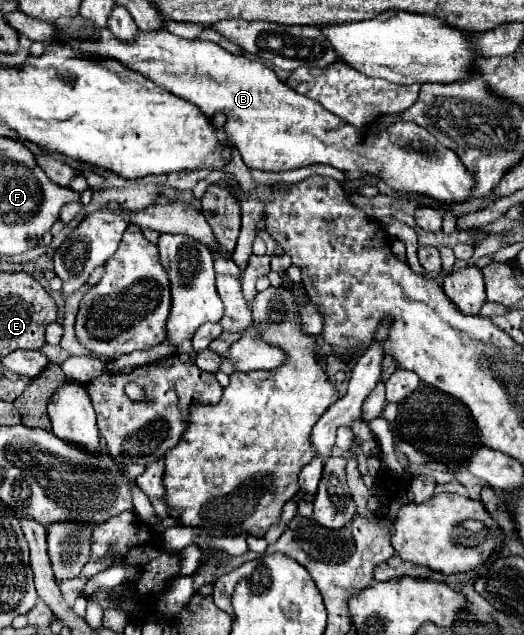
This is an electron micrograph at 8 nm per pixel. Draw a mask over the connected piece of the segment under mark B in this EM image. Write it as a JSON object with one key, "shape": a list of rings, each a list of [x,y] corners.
{"shape":[[[82,16],[76,18],[60,18],[60,22],[54,22],[56,34],[62,42],[68,42],[72,48],[80,50],[84,56],[90,58],[114,58],[124,62],[128,68],[142,72],[146,78],[150,78],[160,88],[196,104],[204,114],[226,114],[226,134],[232,136],[234,146],[242,154],[242,160],[248,168],[268,170],[268,172],[282,172],[282,170],[294,170],[310,164],[330,164],[338,170],[348,172],[348,178],[360,178],[362,174],[376,174],[396,192],[408,192],[408,194],[426,194],[442,202],[468,202],[468,190],[472,188],[472,176],[468,170],[464,170],[464,164],[452,150],[446,146],[440,146],[428,130],[414,122],[396,122],[388,130],[382,130],[378,134],[366,134],[338,118],[336,114],[328,112],[322,104],[316,100],[298,94],[296,90],[288,88],[274,70],[270,70],[262,62],[248,60],[244,56],[234,56],[226,52],[222,46],[214,42],[204,40],[186,40],[180,36],[170,34],[168,30],[158,32],[138,32],[136,42],[120,42],[118,38],[112,38],[110,30],[100,30],[98,26],[92,26]]]}

